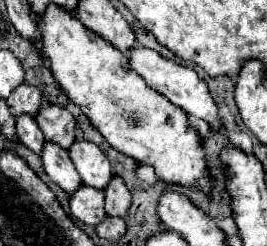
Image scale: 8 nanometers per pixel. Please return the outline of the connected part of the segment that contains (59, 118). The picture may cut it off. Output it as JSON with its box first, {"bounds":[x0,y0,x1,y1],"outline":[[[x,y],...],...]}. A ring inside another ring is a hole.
{"bounds":[37,105,75,149],"outline":[[[45,105],[41,107],[41,115],[37,115],[37,125],[45,133],[47,141],[57,143],[63,149],[69,149],[75,143],[75,117],[59,107],[59,105]]]}

